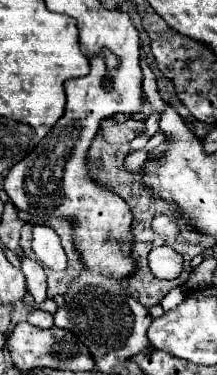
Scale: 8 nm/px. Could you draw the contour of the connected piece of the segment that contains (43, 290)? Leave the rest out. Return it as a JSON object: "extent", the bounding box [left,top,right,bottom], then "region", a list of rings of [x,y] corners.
{"extent":[21,256,47,304],"region":[[[23,256],[23,258],[21,258],[21,270],[25,272],[29,292],[33,294],[35,302],[41,304],[41,302],[47,298],[47,282],[45,282],[43,266],[39,266],[39,262]]]}

